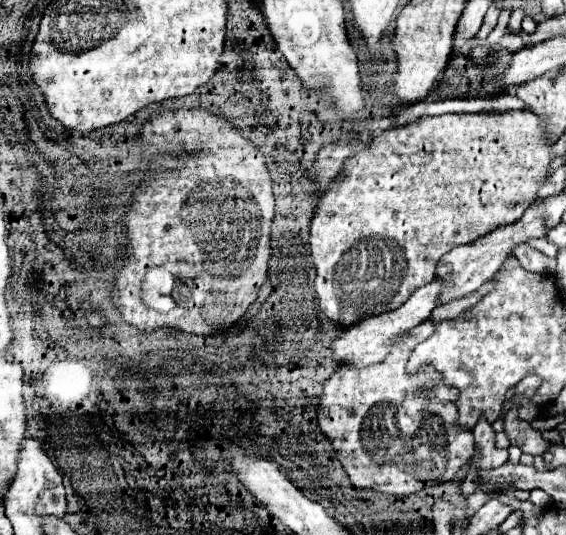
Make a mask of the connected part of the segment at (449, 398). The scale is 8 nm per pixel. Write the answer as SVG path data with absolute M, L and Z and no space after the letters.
M429 319L417 325L413 331L394 339L394 346L381 363L367 367L339 367L325 383L317 421L321 433L331 441L335 457L351 479L351 485L357 489L373 489L379 493L391 495L409 495L419 489L405 489L405 473L409 475L411 485L429 487L433 483L443 483L453 479L453 475L467 463L473 455L473 435L455 427L457 407L455 391L445 387L437 371L421 371L419 375L405 373L408 358L413 349L435 331L435 323Z

